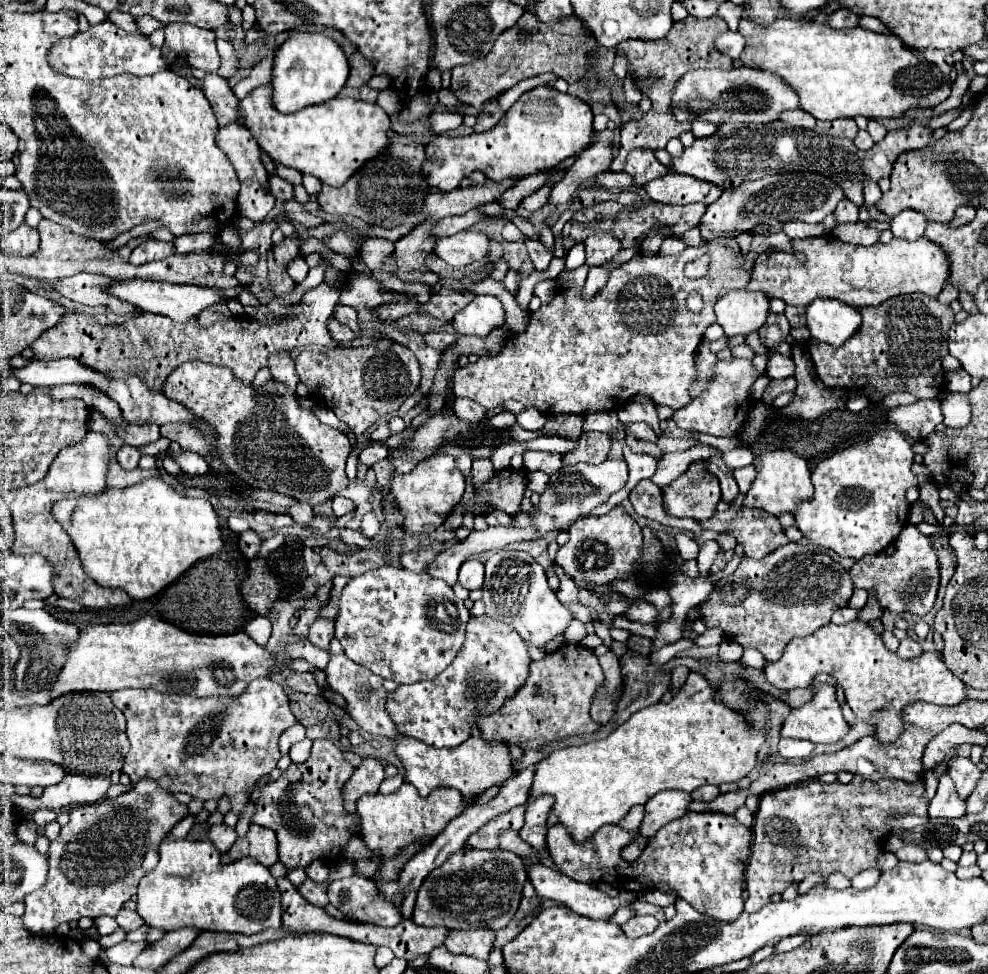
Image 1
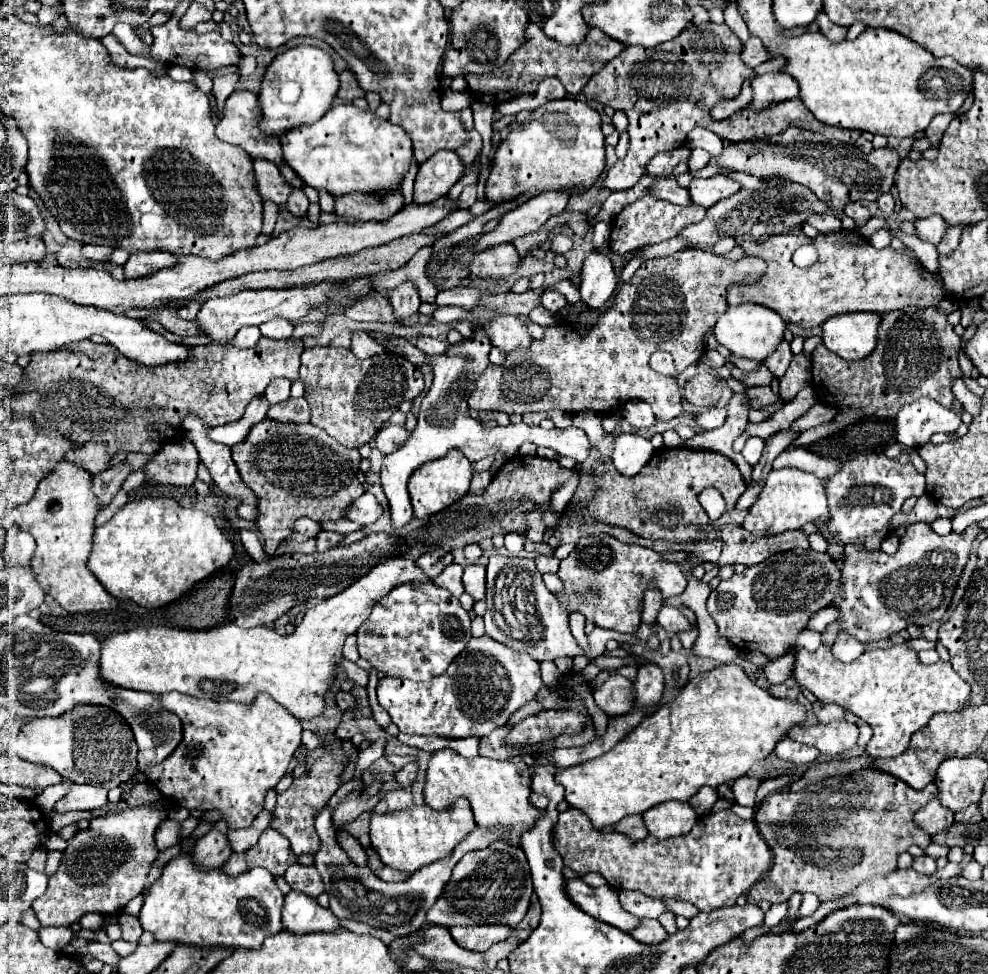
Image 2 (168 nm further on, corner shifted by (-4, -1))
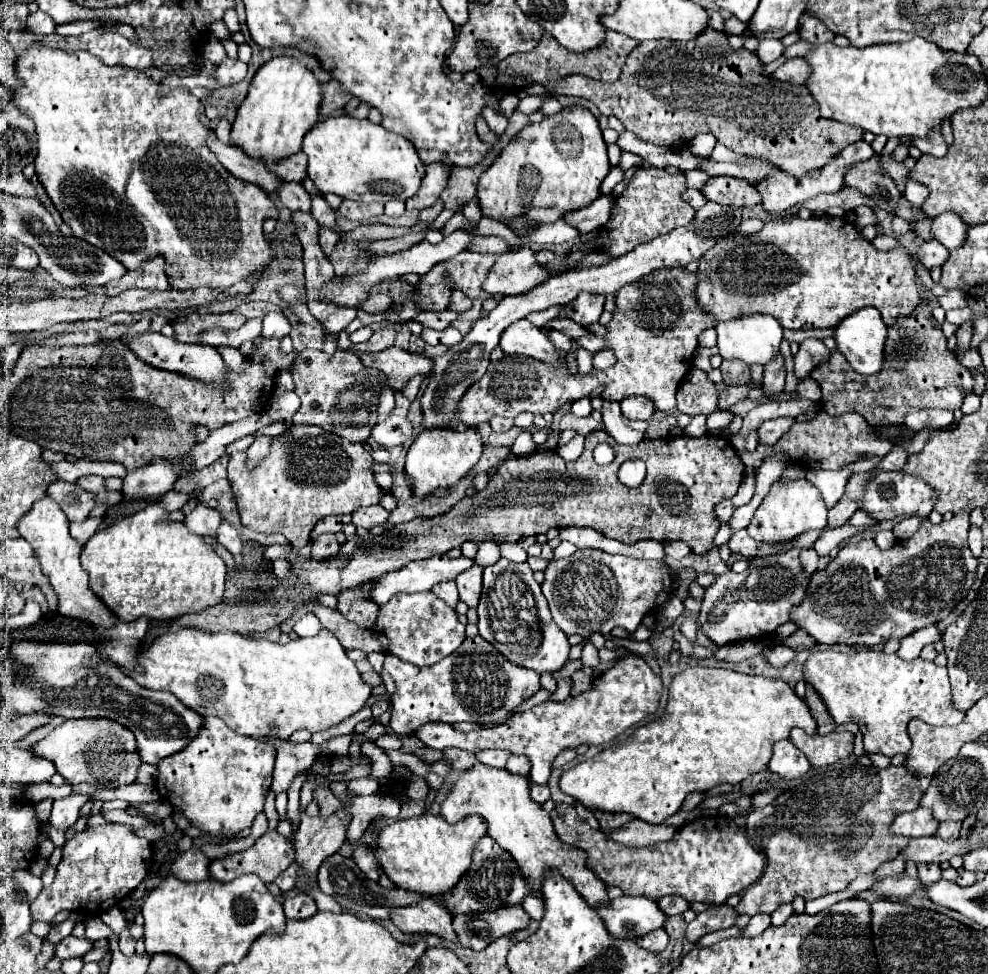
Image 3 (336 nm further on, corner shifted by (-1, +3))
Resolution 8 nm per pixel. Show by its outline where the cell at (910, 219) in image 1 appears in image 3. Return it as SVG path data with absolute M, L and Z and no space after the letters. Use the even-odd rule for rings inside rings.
M941 213L931 219L931 237L943 243L947 249L957 249L965 241L967 225L957 213Z

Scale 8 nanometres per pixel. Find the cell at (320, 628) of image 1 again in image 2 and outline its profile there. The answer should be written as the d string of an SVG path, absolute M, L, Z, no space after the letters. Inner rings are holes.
M342 659L342 661L340 661L340 667L342 667L342 671L348 675L350 681L358 683L360 687L366 687L366 685L368 685L368 671L360 669L356 663L352 663L352 661L348 661L348 659Z

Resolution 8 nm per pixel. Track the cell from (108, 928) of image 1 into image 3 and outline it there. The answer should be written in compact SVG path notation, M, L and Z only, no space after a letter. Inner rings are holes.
M93 917L93 919L87 919L85 921L85 937L89 937L91 941L97 941L97 939L111 939L115 933L111 927L107 927L99 917Z

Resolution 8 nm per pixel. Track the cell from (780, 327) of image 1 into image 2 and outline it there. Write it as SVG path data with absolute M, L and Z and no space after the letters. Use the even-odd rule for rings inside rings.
M782 341L782 343L776 347L776 351L774 351L768 359L764 359L764 365L770 369L770 373L772 373L774 377L780 379L780 377L784 375L784 371L788 369L790 359L792 359L790 343L788 343L788 341Z

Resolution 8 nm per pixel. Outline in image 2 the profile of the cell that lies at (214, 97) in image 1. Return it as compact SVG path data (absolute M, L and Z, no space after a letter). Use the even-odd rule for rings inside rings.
M234 91L228 99L226 99L226 107L224 107L224 115L222 119L216 123L216 137L230 143L230 145L238 145L244 151L250 153L252 159L266 159L272 161L276 165L284 163L282 157L282 147L280 147L280 139L278 137L268 137L260 131L258 127L260 121L260 111L258 111L258 97L250 91Z

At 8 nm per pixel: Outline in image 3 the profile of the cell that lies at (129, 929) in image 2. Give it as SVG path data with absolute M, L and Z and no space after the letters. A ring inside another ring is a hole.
M129 925L119 933L119 949L121 949L121 953L125 953L125 955L135 953L135 939L129 935Z

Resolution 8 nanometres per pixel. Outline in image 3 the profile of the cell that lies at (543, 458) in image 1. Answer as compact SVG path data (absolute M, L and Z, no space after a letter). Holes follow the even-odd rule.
M573 437L567 445L559 447L557 453L565 459L565 461L575 461L583 451L583 437Z

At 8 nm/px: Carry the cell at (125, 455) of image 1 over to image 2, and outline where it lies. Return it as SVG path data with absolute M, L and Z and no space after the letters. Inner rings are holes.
M122 463L114 469L106 469L106 471L92 477L92 493L100 501L102 507L106 507L114 499L114 495L120 491L122 481L128 475L130 475L130 469Z

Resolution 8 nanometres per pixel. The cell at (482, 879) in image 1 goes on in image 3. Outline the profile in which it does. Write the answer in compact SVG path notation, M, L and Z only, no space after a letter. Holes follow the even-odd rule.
M483 835L475 849L473 849L473 861L465 875L461 875L459 883L439 897L439 905L443 905L451 915L461 913L477 913L477 911L497 911L501 907L519 905L525 895L531 893L529 881L523 877L517 861L507 853L503 847L499 847L489 835Z

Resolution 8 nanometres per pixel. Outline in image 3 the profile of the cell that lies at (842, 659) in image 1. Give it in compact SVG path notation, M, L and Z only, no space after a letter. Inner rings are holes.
M833 649L811 651L809 659L803 665L803 677L819 693L835 723L855 721L861 727L867 753L881 753L887 757L893 757L897 753L909 753L907 725L911 719L921 719L931 725L957 725L965 717L951 707L951 685L947 677L947 667L939 667L933 661L925 661L921 657L913 661L903 661L897 653L887 655L885 651L877 649L849 655Z

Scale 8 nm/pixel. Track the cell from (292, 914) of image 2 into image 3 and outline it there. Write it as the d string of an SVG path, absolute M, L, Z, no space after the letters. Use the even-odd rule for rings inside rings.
M291 893L285 903L285 917L287 919L309 919L317 913L317 905L309 895L303 893Z

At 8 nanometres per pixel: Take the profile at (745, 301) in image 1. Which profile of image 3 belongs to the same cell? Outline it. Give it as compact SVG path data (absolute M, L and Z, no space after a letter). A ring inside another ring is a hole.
M743 315L743 317L735 317L729 321L721 321L715 327L717 331L717 347L719 347L719 355L723 359L741 359L747 365L751 363L759 363L765 365L767 361L771 361L773 355L777 355L779 351L779 343L783 339L783 327L779 325L779 321L771 315Z

